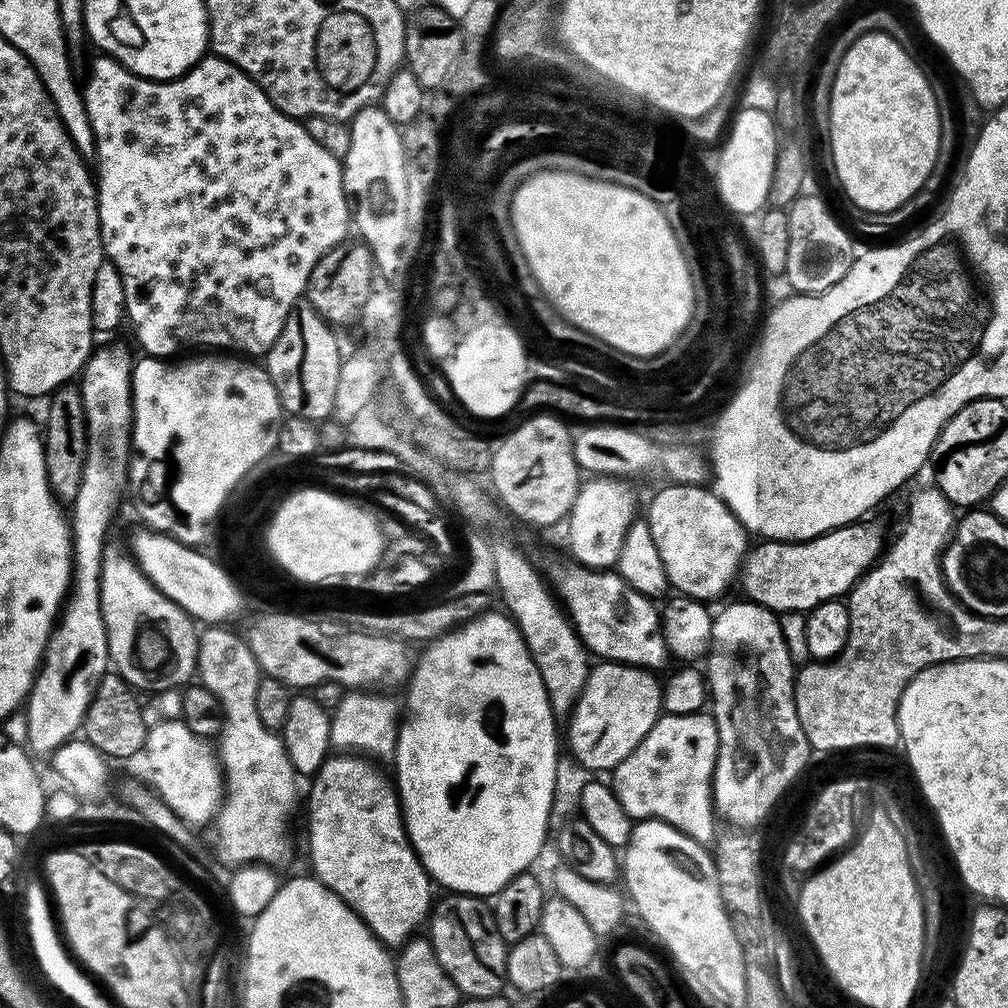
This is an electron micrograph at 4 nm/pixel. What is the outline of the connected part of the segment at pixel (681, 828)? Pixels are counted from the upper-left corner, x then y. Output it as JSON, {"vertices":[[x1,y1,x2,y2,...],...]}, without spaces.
{"vertices":[[701,710,694,714,661,715,654,726,638,742,638,746,616,768,611,769,610,787,612,793,622,802,622,810,631,816,633,821,661,820,674,826,679,832,685,832,699,844,708,846,717,839,717,813,712,803,712,775,716,769,718,758,718,726,707,711]]}

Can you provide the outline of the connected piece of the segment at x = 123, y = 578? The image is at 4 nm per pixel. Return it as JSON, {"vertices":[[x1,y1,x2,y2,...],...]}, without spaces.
{"vertices":[[111,558,102,564,100,578,100,605,102,618,108,635,108,659,111,667,133,689,144,692,164,692,167,688,179,689,193,679,196,672,196,645,198,643,198,628,195,628,193,617,183,608,175,604,166,594,159,592,147,576,141,574,135,567,126,568,115,564]]}

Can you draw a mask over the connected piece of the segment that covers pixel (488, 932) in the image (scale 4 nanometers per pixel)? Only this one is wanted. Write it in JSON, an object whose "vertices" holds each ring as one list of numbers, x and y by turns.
{"vertices":[[448,894,430,912,432,933,430,939,434,954,458,990,473,1000,485,1000,501,995,505,987,504,967,508,961,508,948,496,929,496,918,487,899,467,894]]}

